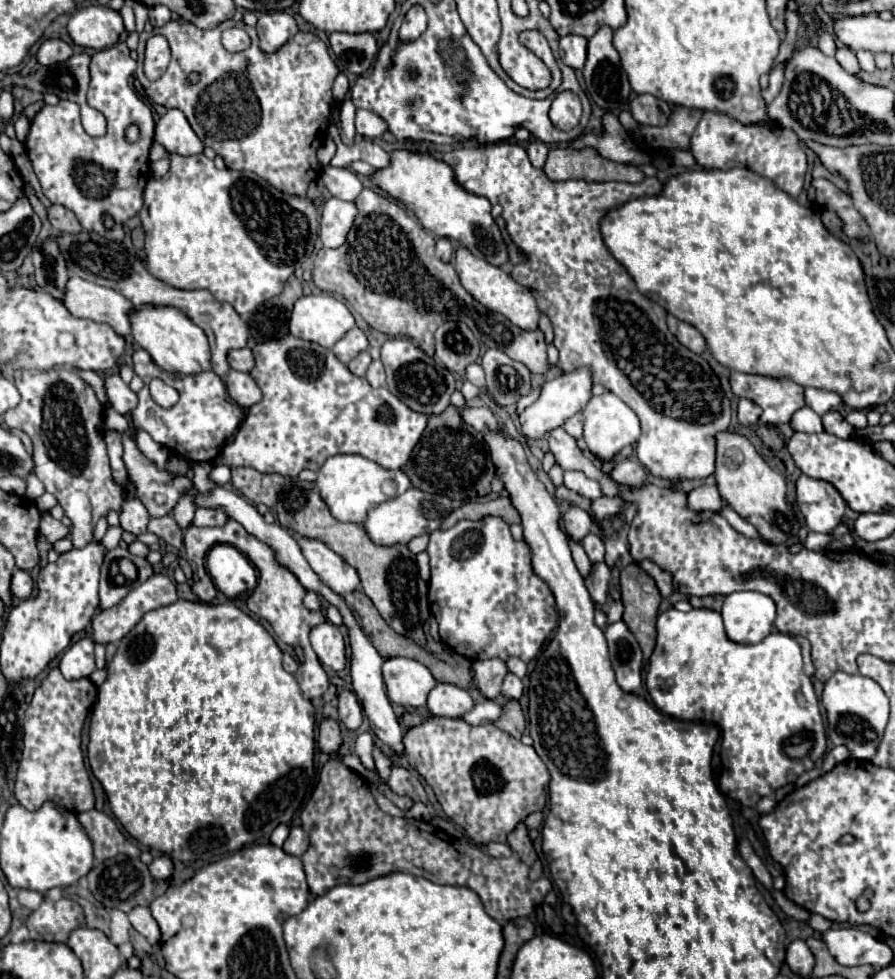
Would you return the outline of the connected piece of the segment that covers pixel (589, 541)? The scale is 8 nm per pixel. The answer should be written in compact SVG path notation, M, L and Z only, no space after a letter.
M589 531L589 535L585 535L585 539L581 539L581 547L585 549L585 553L589 555L589 559L591 559L593 563L603 561L605 547L603 547L603 543L601 543L601 537L599 537L599 535L593 535L593 531Z

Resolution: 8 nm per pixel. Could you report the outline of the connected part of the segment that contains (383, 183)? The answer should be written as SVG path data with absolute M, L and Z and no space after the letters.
M395 149L389 153L389 157L389 167L377 169L369 175L373 185L387 191L393 199L413 211L421 225L427 231L433 231L437 237L461 241L461 245L465 245L475 257L485 259L491 265L501 267L507 263L507 247L491 217L491 203L481 195L465 191L445 161L439 161L429 153L405 149Z

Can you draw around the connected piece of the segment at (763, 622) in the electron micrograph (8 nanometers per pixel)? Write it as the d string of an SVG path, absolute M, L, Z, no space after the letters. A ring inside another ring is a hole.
M735 591L725 597L721 616L731 641L759 643L771 633L775 603L759 591Z

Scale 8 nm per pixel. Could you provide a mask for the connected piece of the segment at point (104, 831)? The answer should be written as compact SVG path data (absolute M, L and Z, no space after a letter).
M91 809L79 813L77 819L93 843L93 855L97 861L111 859L113 855L119 853L129 857L139 857L139 849L125 839L125 835L119 831L119 827L109 815Z

